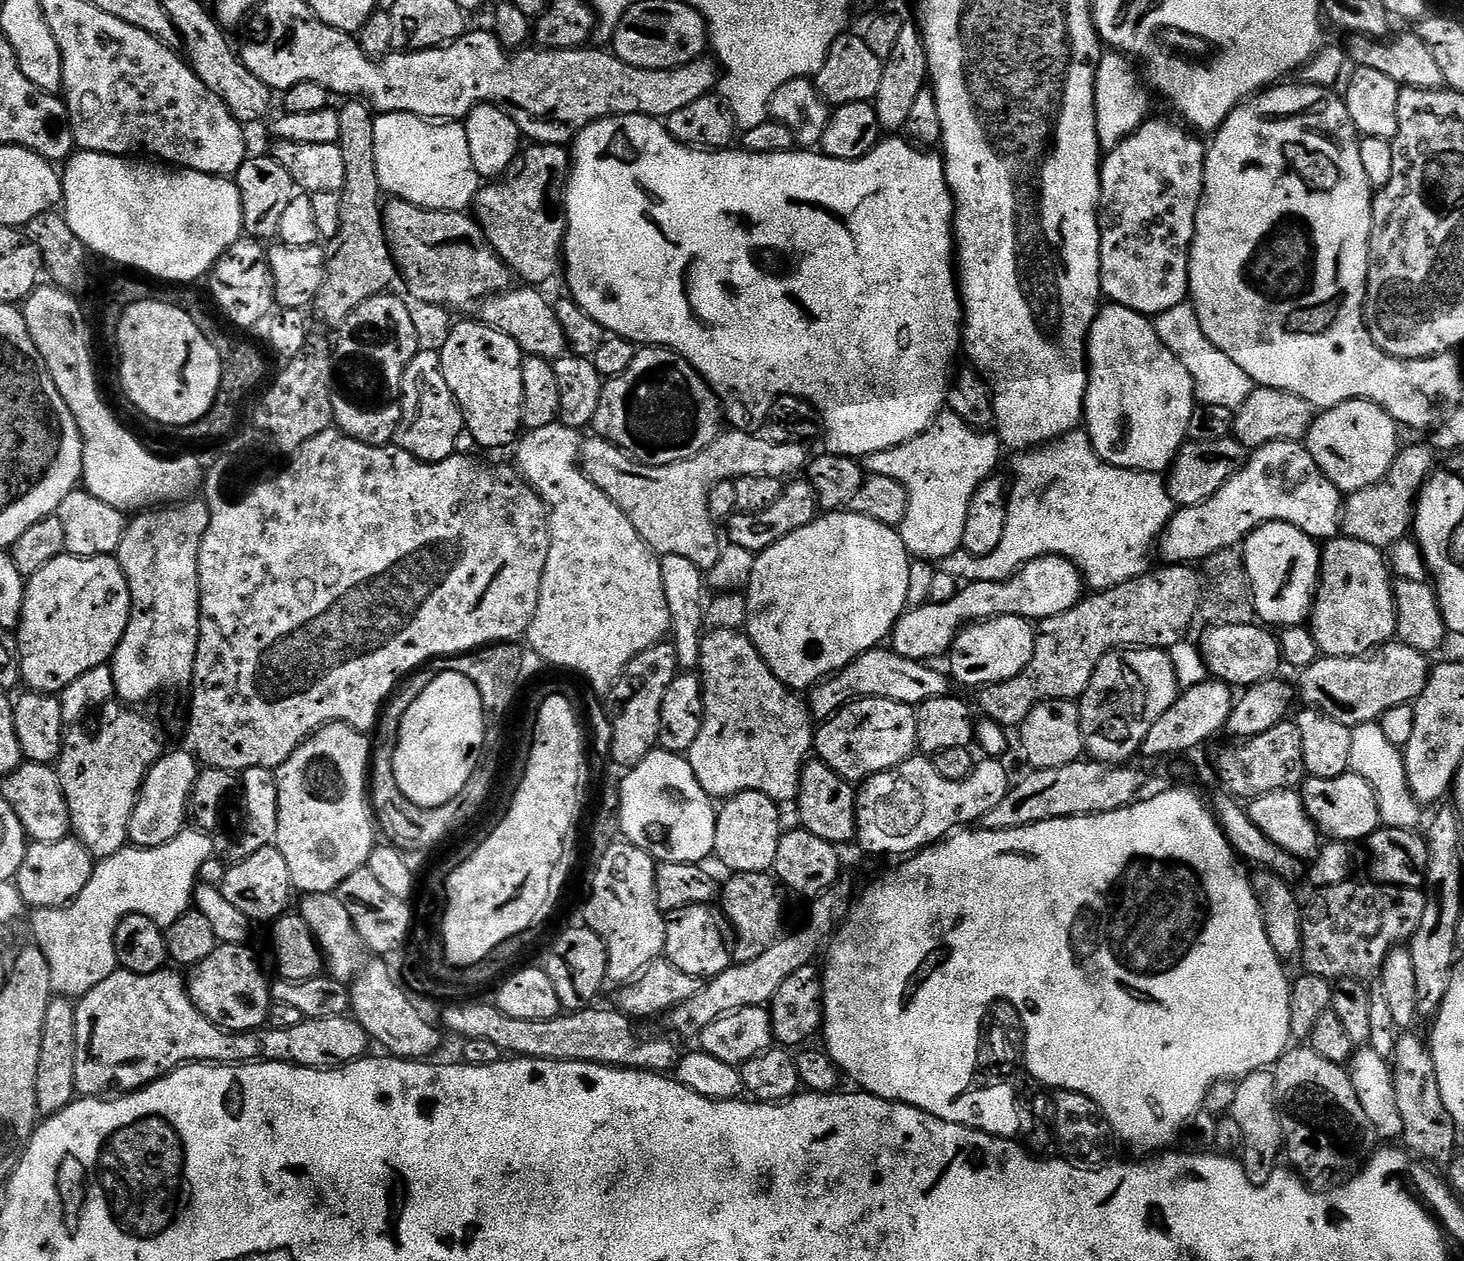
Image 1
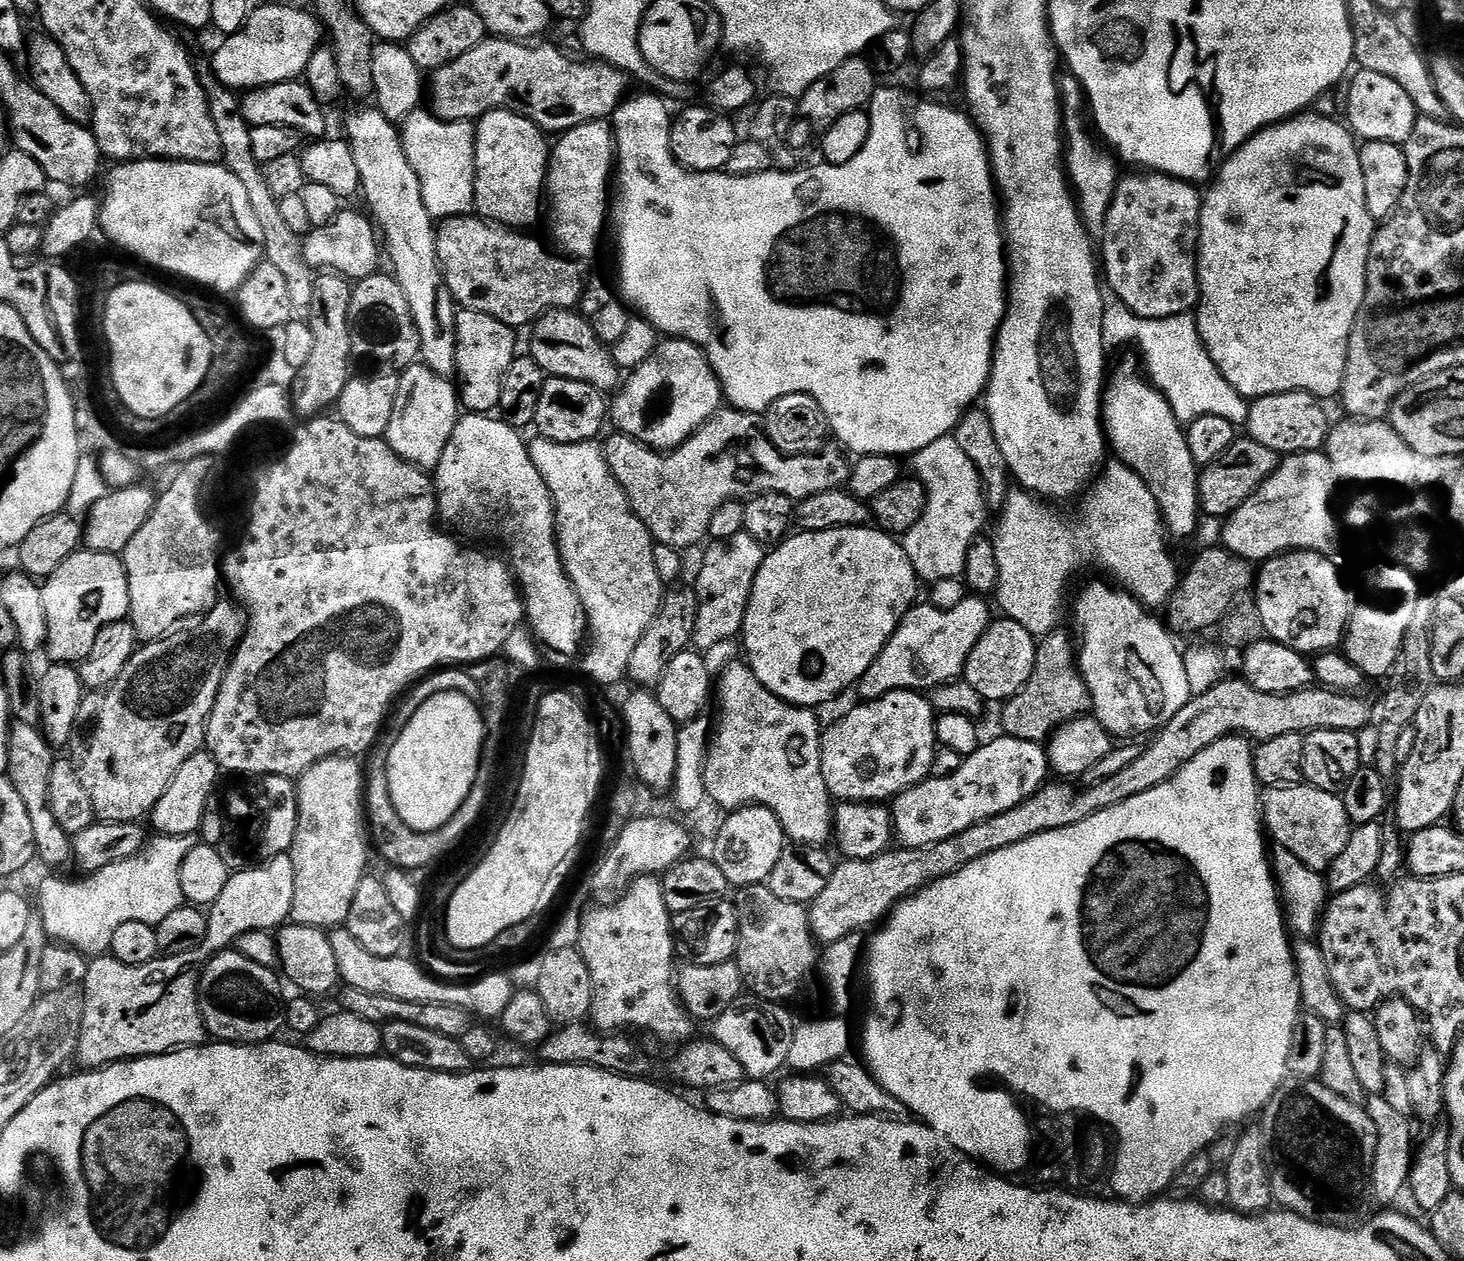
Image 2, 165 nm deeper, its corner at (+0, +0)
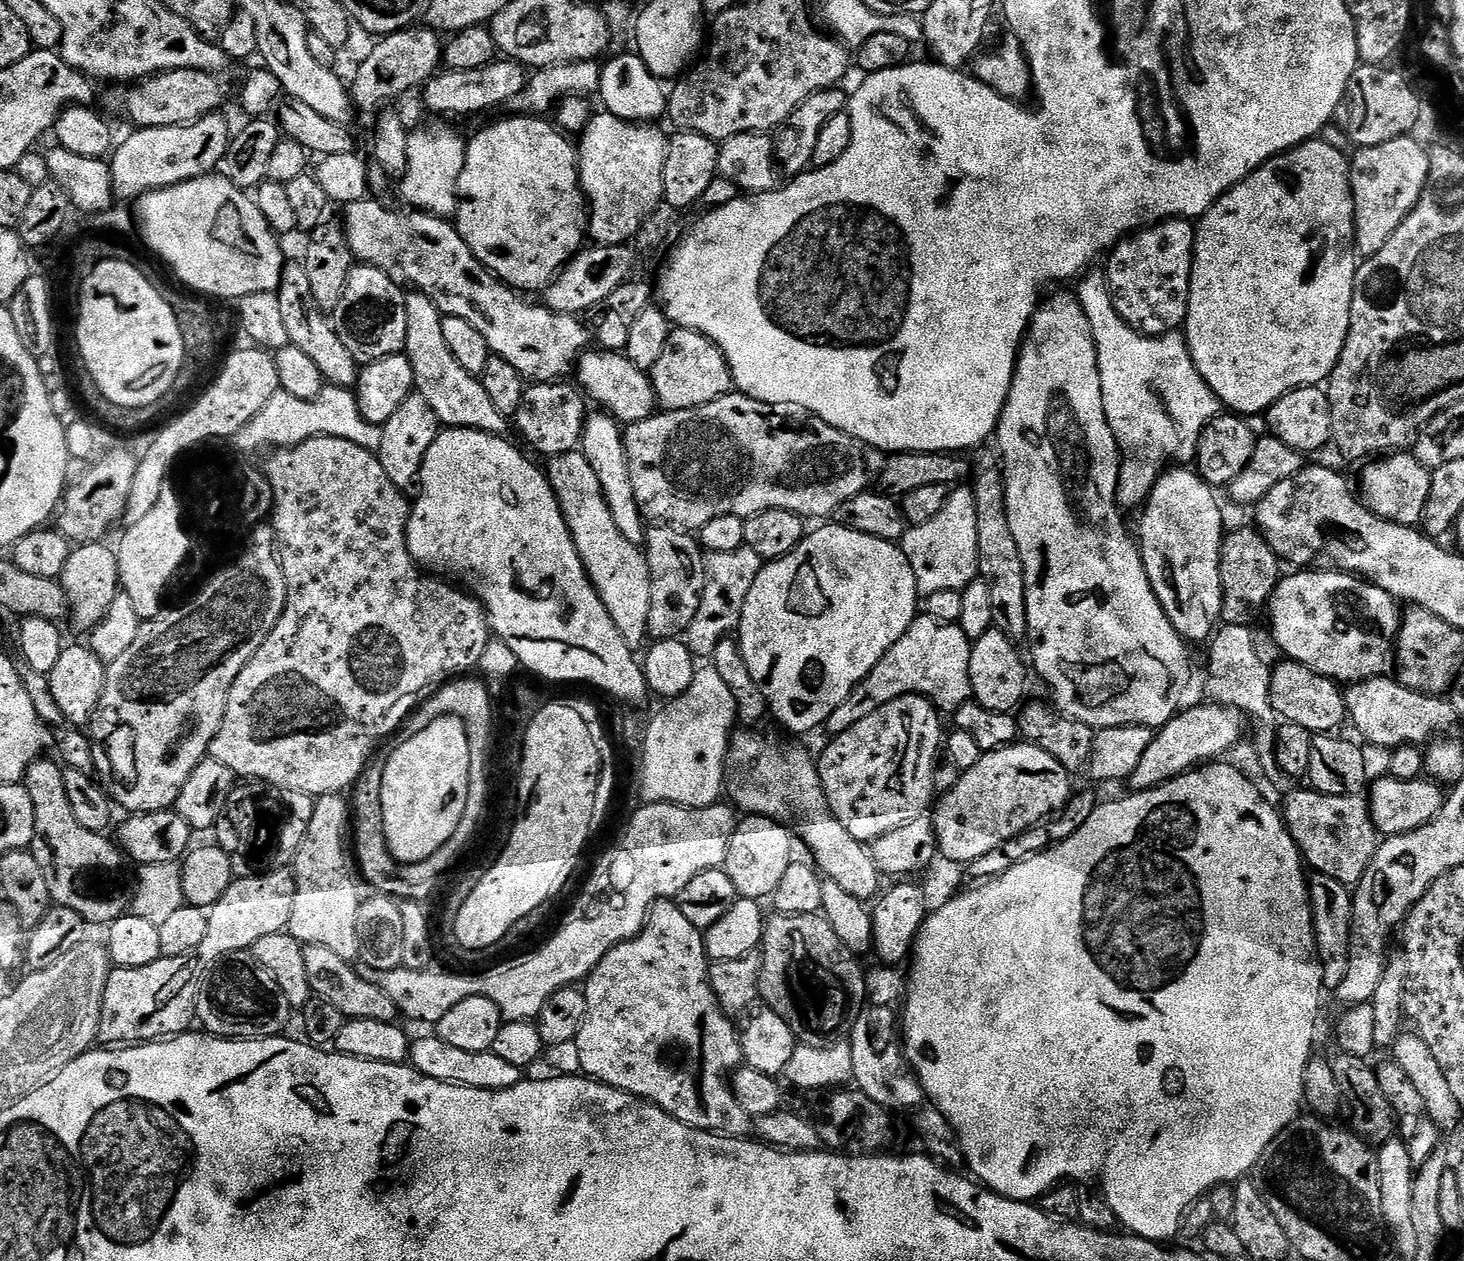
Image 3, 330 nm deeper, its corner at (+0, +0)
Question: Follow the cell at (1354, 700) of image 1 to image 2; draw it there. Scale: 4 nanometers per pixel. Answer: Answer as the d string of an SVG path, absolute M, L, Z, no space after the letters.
M1243 678L1219 680L1213 688L1206 690L1206 694L1198 694L1188 700L1186 706L1182 706L1182 710L1178 710L1178 714L1174 714L1174 718L1170 718L1170 722L1151 737L1151 740L1153 739L1152 745L1148 749L1145 747L1140 756L1134 758L1134 762L1130 762L1130 766L1126 766L1126 770L1121 770L1119 774L1114 774L1111 778L1106 778L1097 784L1081 787L1081 792L1076 792L1075 786L1072 785L1075 783L1072 782L1056 782L1060 784L1048 782L1030 798L1026 798L1026 802L1022 802L994 818L986 818L982 822L970 826L970 830L962 830L962 834L958 834L946 842L938 842L925 848L896 846L874 858L866 858L865 860L841 859L833 867L830 882L826 882L826 890L822 890L822 894L818 894L818 898L813 900L807 909L808 927L812 929L813 937L819 943L821 940L821 945L824 946L838 942L852 932L864 932L868 930L871 924L873 926L879 925L896 905L914 895L915 892L921 892L926 885L933 884L938 878L946 878L950 874L962 870L962 866L966 866L986 854L994 854L994 850L1014 846L1014 842L1022 842L1039 832L1049 832L1066 826L1074 826L1110 806L1118 806L1138 794L1146 794L1146 790L1154 790L1154 786L1166 782L1179 768L1186 766L1186 762L1190 762L1194 758L1194 754L1206 750L1206 746L1218 742L1224 736L1237 735L1252 742L1263 742L1291 732L1307 734L1314 730L1346 730L1347 732L1359 733L1360 728L1366 727L1368 723L1371 725L1374 720L1374 708L1371 708L1362 697L1363 695L1360 694L1332 692L1328 688L1319 686L1303 688L1300 692L1266 694L1265 692L1256 692L1254 686L1250 686Z

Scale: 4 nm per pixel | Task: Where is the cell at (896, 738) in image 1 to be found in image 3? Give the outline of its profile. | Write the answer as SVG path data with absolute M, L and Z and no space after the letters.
M905 694L895 696L886 706L874 710L870 718L862 718L862 722L850 726L850 730L835 733L831 737L832 741L825 746L824 753L818 756L820 781L824 787L828 808L834 814L834 818L838 818L838 822L842 822L846 830L850 830L855 840L861 842L877 840L894 827L893 821L897 818L905 814L919 813L927 809L924 807L928 803L928 807L933 803L932 773L935 772L938 763L936 751L939 748L941 751L942 748L940 719L941 713L928 697Z

